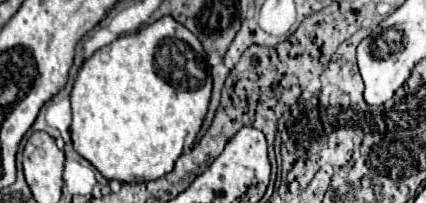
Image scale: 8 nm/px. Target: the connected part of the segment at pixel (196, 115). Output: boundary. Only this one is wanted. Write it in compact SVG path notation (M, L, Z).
M173 17L143 27L133 35L121 35L83 63L71 91L73 149L95 165L103 177L121 183L149 183L173 171L185 147L193 147L209 109L213 91L211 67L201 41Z

